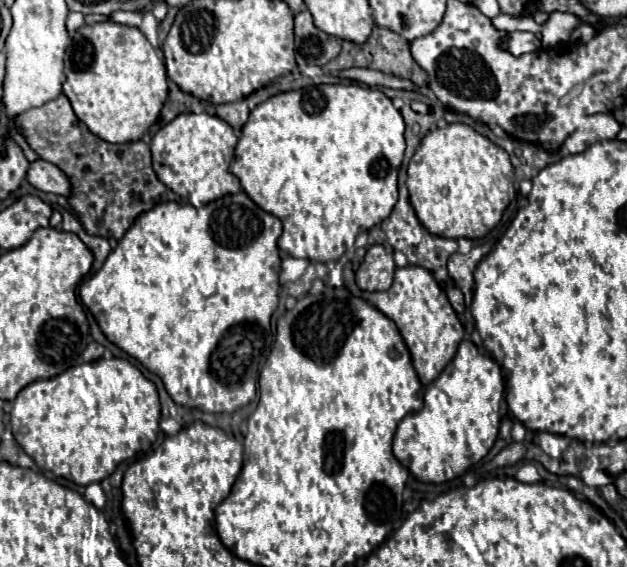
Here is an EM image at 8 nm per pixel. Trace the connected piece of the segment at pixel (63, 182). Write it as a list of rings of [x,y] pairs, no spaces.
[[[36,159],[30,163],[26,179],[30,181],[30,185],[34,185],[36,189],[44,191],[44,193],[56,193],[56,195],[64,195],[68,197],[68,179],[66,175],[52,163]]]

